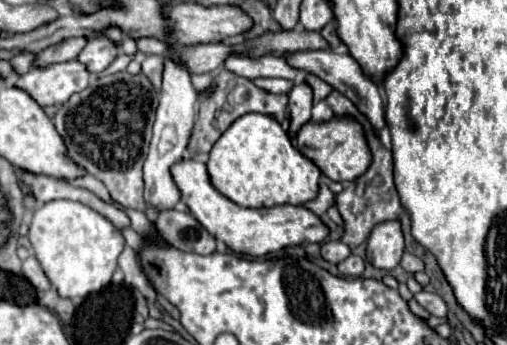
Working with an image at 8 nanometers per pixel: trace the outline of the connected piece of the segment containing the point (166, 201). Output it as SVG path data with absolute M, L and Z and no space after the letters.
M165 59L165 71L163 71L163 89L161 89L161 101L157 107L157 119L153 125L153 139L149 147L149 155L145 159L143 177L145 177L145 199L157 209L173 209L181 193L177 191L173 177L169 175L169 167L183 159L183 151L187 149L191 129L195 125L195 109L197 109L197 91L191 85L191 75L181 65Z

